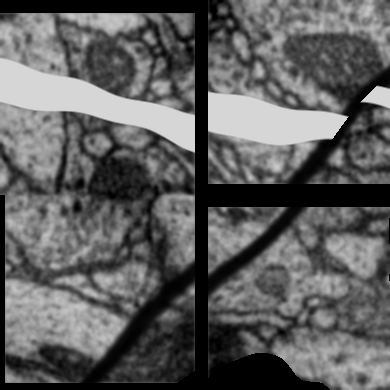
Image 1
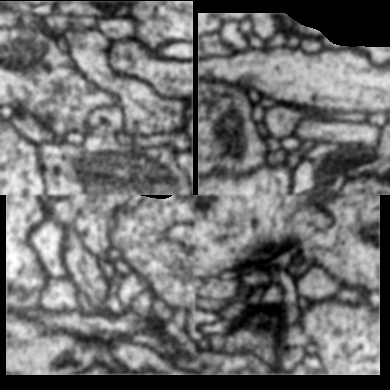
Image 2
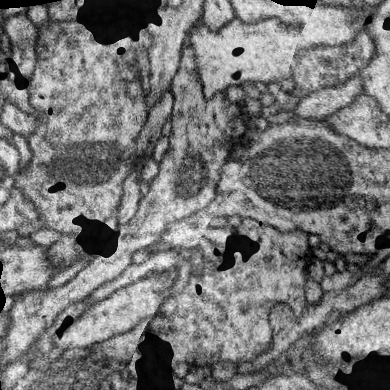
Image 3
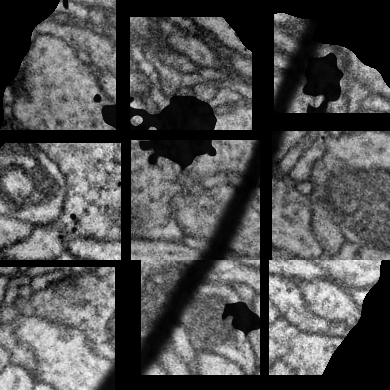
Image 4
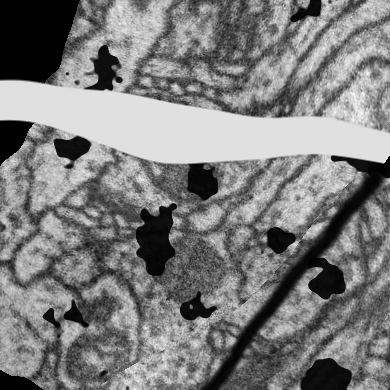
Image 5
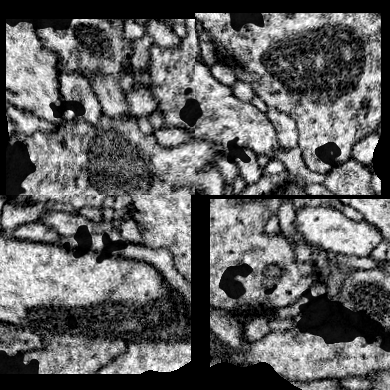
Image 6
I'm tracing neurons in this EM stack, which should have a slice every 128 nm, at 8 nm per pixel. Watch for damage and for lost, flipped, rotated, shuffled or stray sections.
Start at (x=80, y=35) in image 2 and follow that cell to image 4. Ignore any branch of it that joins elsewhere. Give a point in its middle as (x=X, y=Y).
(x=357, y=268)

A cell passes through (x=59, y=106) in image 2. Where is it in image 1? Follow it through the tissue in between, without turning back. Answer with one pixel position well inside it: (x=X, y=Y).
(x=363, y=257)

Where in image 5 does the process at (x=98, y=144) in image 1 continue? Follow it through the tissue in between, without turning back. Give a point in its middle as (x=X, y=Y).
(x=98, y=351)

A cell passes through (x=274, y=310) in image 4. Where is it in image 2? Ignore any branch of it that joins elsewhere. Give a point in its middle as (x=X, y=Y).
(x=114, y=28)

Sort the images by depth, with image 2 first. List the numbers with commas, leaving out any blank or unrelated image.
2, 4, 5, 3, 6, 1

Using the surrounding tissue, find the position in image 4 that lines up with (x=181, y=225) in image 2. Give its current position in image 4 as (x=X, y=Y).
(x=35, y=353)

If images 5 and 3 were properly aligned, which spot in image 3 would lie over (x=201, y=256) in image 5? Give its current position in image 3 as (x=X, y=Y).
(x=275, y=177)

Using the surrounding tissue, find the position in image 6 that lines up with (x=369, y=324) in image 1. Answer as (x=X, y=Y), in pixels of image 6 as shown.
(x=379, y=309)

